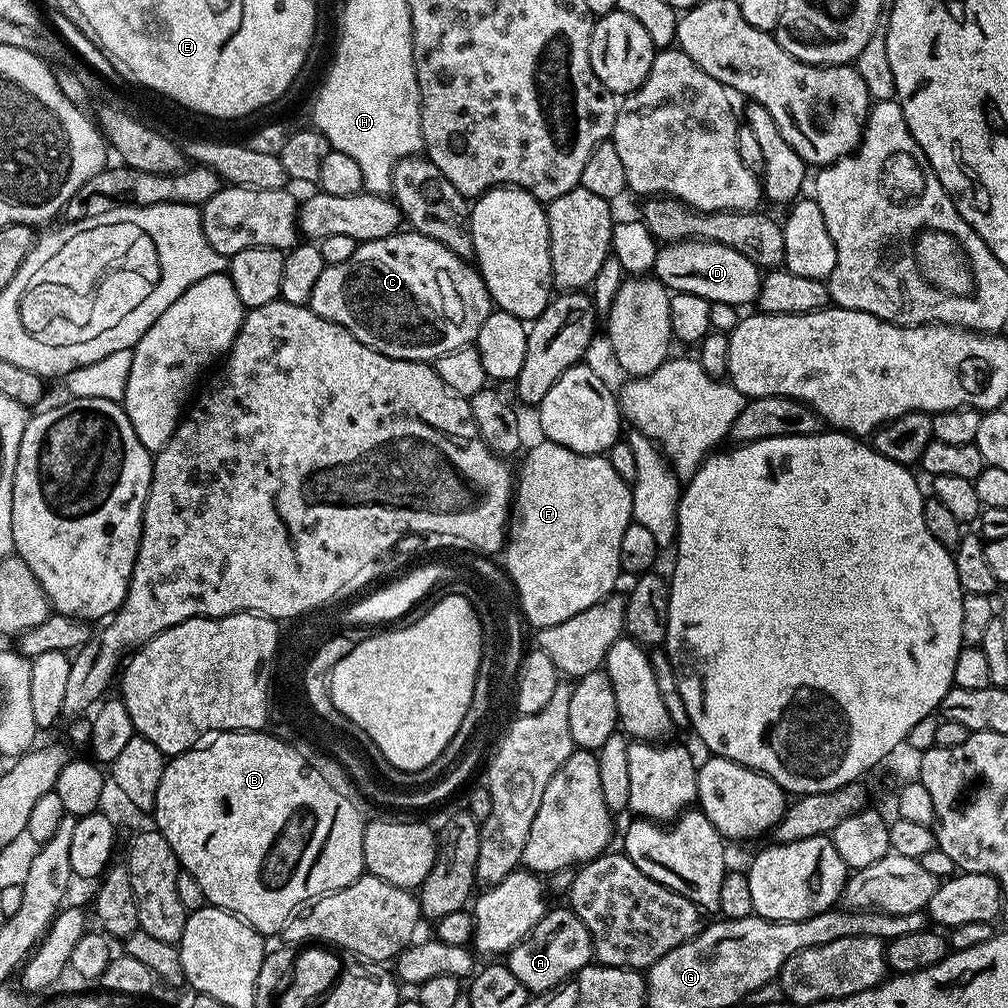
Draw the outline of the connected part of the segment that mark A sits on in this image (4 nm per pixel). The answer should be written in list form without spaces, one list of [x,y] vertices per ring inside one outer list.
[[[571,907],[545,911],[543,918],[530,930],[530,934],[520,940],[506,954],[510,974],[528,988],[529,993],[551,992],[571,981],[577,972],[593,963],[594,953],[590,930],[582,926],[582,918],[572,912]]]

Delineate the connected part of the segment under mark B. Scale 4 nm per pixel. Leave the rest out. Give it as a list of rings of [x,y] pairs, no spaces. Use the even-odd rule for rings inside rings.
[[[255,730],[228,732],[215,740],[208,752],[189,750],[165,763],[162,782],[158,782],[154,828],[170,842],[181,869],[198,878],[211,907],[233,912],[261,936],[271,938],[275,932],[283,933],[284,925],[301,906],[365,875],[362,842],[366,820],[360,817],[357,805],[338,794],[287,739]]]

